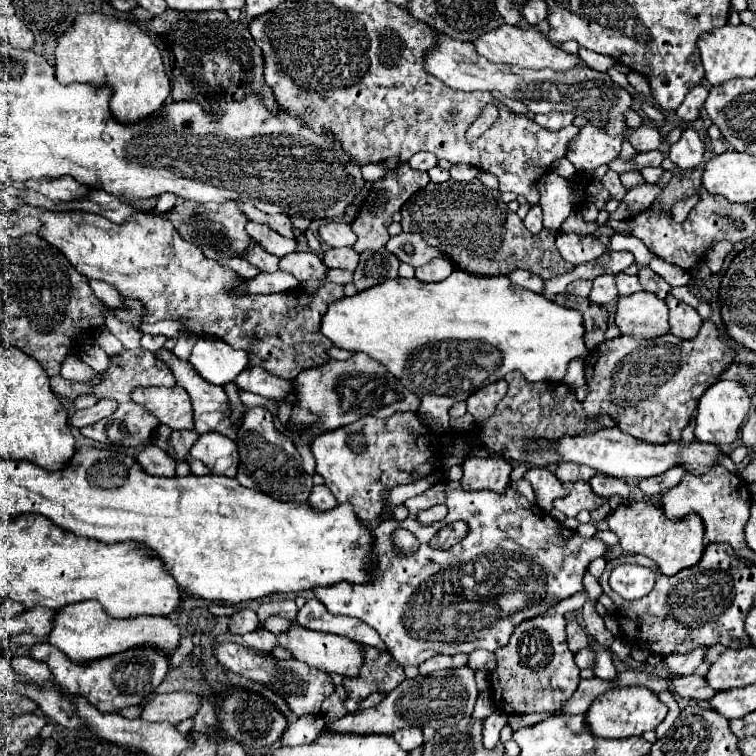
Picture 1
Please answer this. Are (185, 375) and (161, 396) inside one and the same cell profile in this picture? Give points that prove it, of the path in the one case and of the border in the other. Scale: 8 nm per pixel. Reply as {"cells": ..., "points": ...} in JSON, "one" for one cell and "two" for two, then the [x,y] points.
{"cells":"two","points":[[175,384],[177,386],[183,387],[190,396],[193,407],[193,422],[195,430]]}

